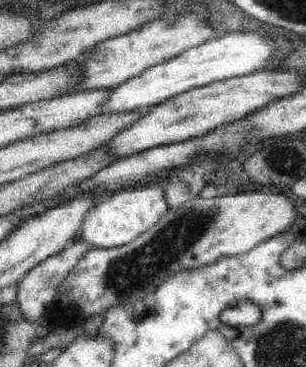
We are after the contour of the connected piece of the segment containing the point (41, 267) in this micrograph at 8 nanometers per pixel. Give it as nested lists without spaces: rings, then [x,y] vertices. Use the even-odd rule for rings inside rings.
[[[77,239],[61,252],[40,262],[17,283],[16,303],[25,321],[37,322],[49,311],[55,294],[52,289],[91,247],[89,243]]]

